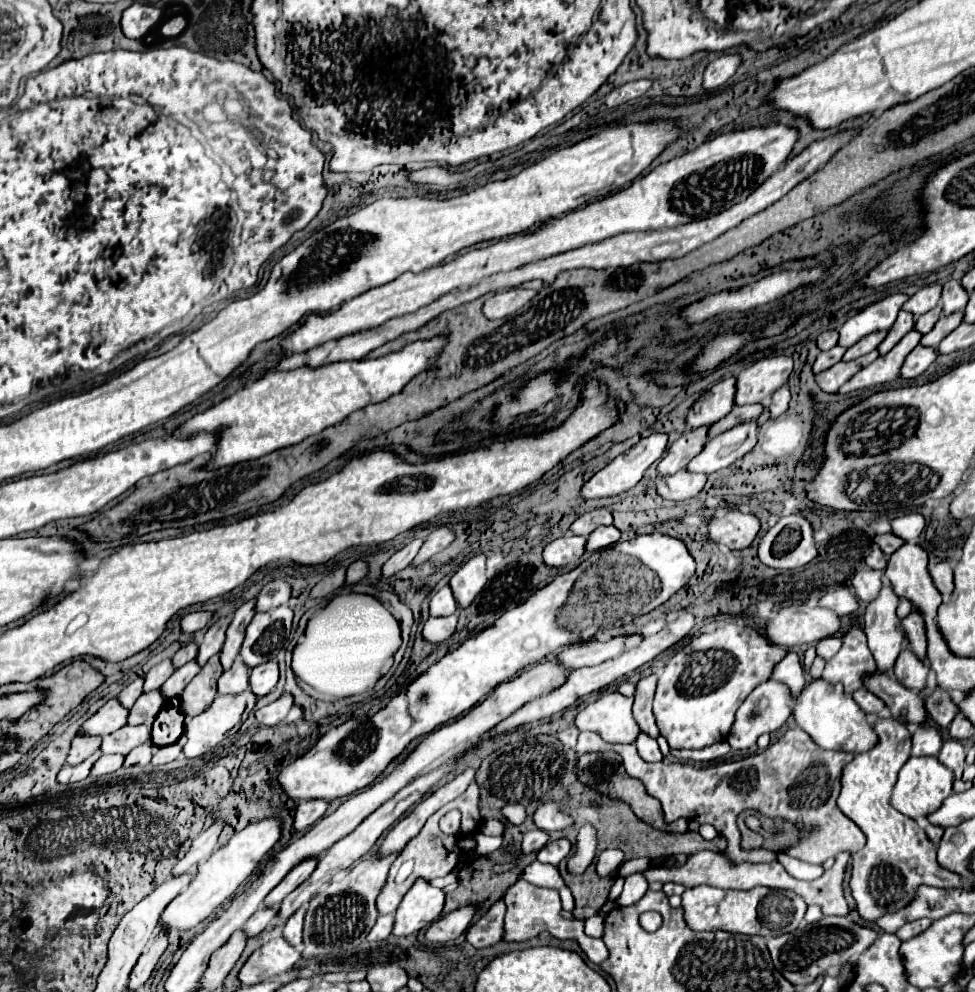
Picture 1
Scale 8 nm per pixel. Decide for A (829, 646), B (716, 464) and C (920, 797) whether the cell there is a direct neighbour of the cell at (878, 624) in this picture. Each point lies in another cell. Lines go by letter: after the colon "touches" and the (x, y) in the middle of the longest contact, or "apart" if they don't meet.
A: apart
B: apart
C: apart

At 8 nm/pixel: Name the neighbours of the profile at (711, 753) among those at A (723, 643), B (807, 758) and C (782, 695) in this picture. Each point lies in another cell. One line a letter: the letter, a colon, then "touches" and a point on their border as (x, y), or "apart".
A: touches (699, 748)
B: touches (696, 763)
C: touches (729, 744)

